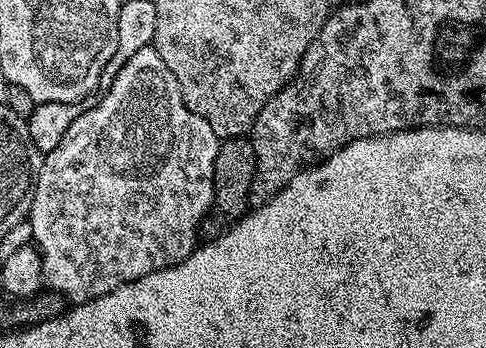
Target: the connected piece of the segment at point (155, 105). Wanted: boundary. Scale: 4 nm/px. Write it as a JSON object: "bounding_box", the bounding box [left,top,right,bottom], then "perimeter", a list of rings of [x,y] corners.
{"bounding_box":[28,46,218,305],"perimeter":[[[152,46],[139,50],[123,70],[115,78],[111,90],[107,90],[98,99],[94,108],[79,114],[75,122],[63,134],[63,142],[55,146],[55,150],[44,153],[39,178],[33,195],[33,205],[29,208],[28,222],[34,231],[32,243],[41,254],[41,265],[43,266],[43,284],[50,292],[58,292],[64,296],[70,305],[86,304],[88,300],[99,298],[127,282],[135,282],[155,270],[170,268],[172,264],[183,262],[198,247],[197,227],[201,219],[213,208],[213,171],[215,170],[215,158],[218,146],[217,135],[199,114],[187,110],[183,102],[183,94],[179,90],[179,82],[175,82],[175,74],[167,70],[167,62],[159,58]]]}

